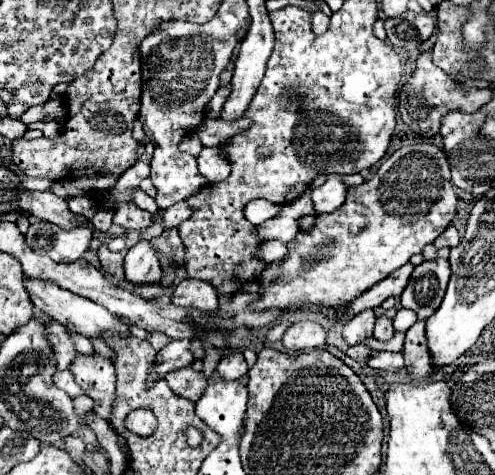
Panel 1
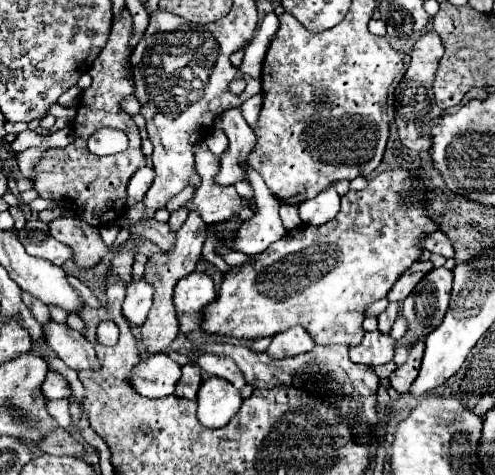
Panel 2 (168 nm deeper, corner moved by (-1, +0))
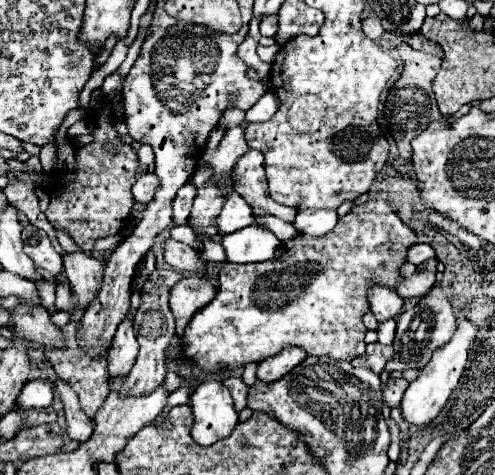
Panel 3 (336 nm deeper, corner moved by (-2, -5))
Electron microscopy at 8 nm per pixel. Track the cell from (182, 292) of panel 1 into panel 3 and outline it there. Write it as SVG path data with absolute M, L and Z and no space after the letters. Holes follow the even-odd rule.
M170 294L170 310L176 318L176 336L182 340L192 316L214 300L216 294Z

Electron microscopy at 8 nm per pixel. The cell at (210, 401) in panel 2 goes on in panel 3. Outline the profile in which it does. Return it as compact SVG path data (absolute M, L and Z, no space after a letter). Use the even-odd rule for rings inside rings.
M202 382L194 390L190 406L194 414L192 438L202 446L230 436L238 424L238 412L234 410L230 390L226 390L222 382Z

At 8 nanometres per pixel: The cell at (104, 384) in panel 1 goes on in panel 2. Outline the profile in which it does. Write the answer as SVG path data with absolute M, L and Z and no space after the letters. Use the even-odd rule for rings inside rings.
M51 319L45 325L45 339L47 339L49 347L55 351L55 355L67 367L71 367L75 371L99 367L99 359L95 355L93 345L79 331L73 331L71 327Z

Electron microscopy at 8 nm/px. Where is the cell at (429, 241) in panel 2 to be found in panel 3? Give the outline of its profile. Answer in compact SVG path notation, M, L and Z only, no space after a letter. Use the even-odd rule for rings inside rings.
M414 244L408 252L408 262L412 262L412 264L422 264L430 258L436 258L434 248L430 248L430 244Z

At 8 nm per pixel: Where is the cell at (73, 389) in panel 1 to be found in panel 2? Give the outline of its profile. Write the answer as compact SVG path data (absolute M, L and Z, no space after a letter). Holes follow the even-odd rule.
M47 373L43 383L41 383L41 395L45 399L63 399L65 395L69 395L69 385L67 381L59 375L59 373Z

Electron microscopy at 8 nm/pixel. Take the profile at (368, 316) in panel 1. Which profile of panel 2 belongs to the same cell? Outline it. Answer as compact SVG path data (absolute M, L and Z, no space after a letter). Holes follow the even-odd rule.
M371 331L371 333L365 333L361 345L353 347L349 351L349 357L353 363L363 363L363 365L385 365L389 361L393 361L393 355L395 355L395 347L397 347L397 341L379 333L379 331Z

